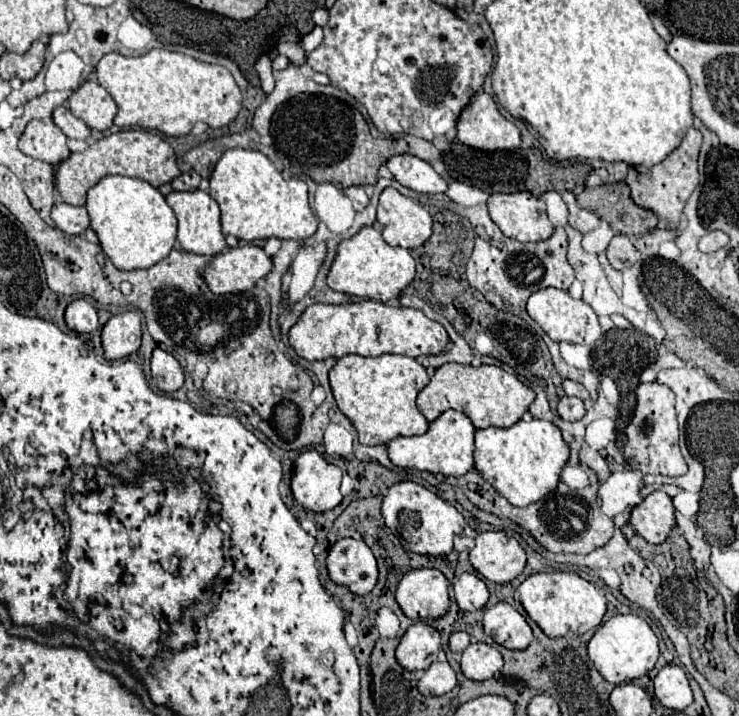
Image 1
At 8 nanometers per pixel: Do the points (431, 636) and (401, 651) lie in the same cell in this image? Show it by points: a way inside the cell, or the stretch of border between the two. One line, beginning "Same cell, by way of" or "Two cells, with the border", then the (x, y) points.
Same cell, by way of (416, 642)

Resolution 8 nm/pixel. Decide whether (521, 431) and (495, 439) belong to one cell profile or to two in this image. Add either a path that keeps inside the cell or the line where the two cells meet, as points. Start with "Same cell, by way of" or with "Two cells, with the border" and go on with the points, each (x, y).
Same cell, by way of (508, 436)

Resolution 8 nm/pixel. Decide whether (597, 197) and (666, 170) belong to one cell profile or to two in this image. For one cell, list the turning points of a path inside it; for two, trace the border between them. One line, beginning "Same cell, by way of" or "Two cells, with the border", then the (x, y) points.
Two cells, with the border (625, 181), (630, 187), (632, 200), (638, 206), (655, 212), (661, 222)

